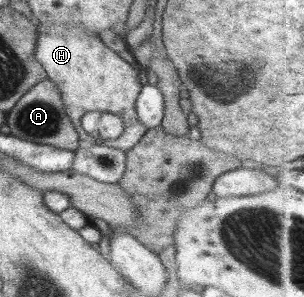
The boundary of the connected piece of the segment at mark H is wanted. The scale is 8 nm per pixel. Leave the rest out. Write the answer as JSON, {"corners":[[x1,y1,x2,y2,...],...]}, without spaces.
{"corners":[[50,26,39,30,34,58,45,71,47,79,57,85,55,88,61,95,65,115,69,117,79,139,88,144,99,141,87,134,80,124,83,114,91,111,111,112,121,118,123,132,105,142,109,147,128,151,145,134,148,128,137,120,135,114,135,100,142,86,137,77,138,71,133,64,127,64,123,58,107,49,93,31,78,30,72,26]]}

